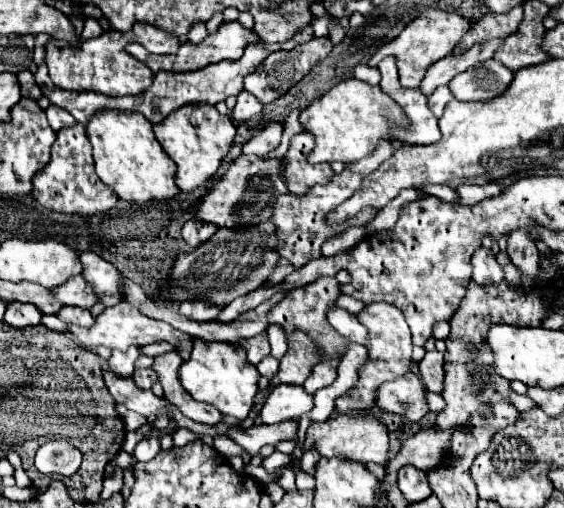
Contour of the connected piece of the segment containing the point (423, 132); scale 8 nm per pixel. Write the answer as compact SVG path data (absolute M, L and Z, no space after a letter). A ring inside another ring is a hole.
M386 57L378 65L382 73L380 89L388 93L406 113L406 119L410 125L406 129L394 129L394 141L402 145L430 145L436 141L436 127L438 119L432 115L432 111L426 105L426 96L416 89L404 89L398 81L398 69L396 59Z

